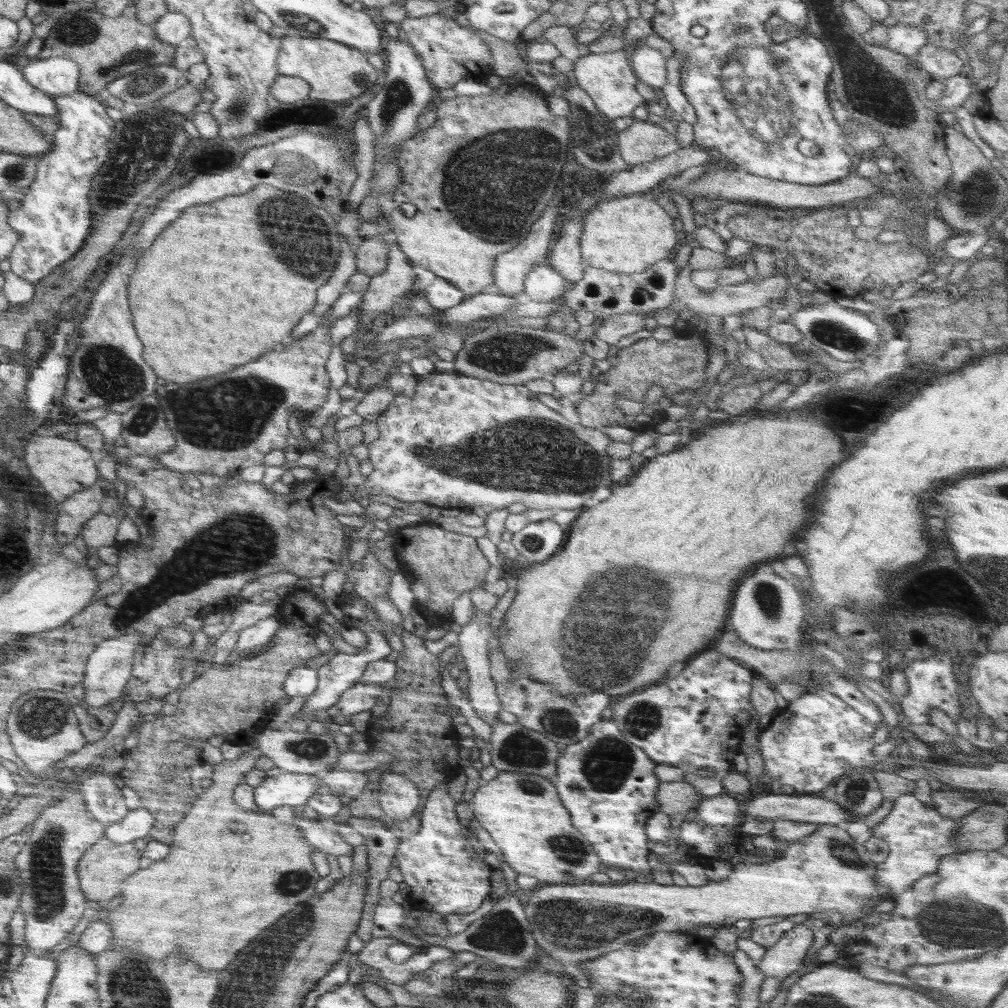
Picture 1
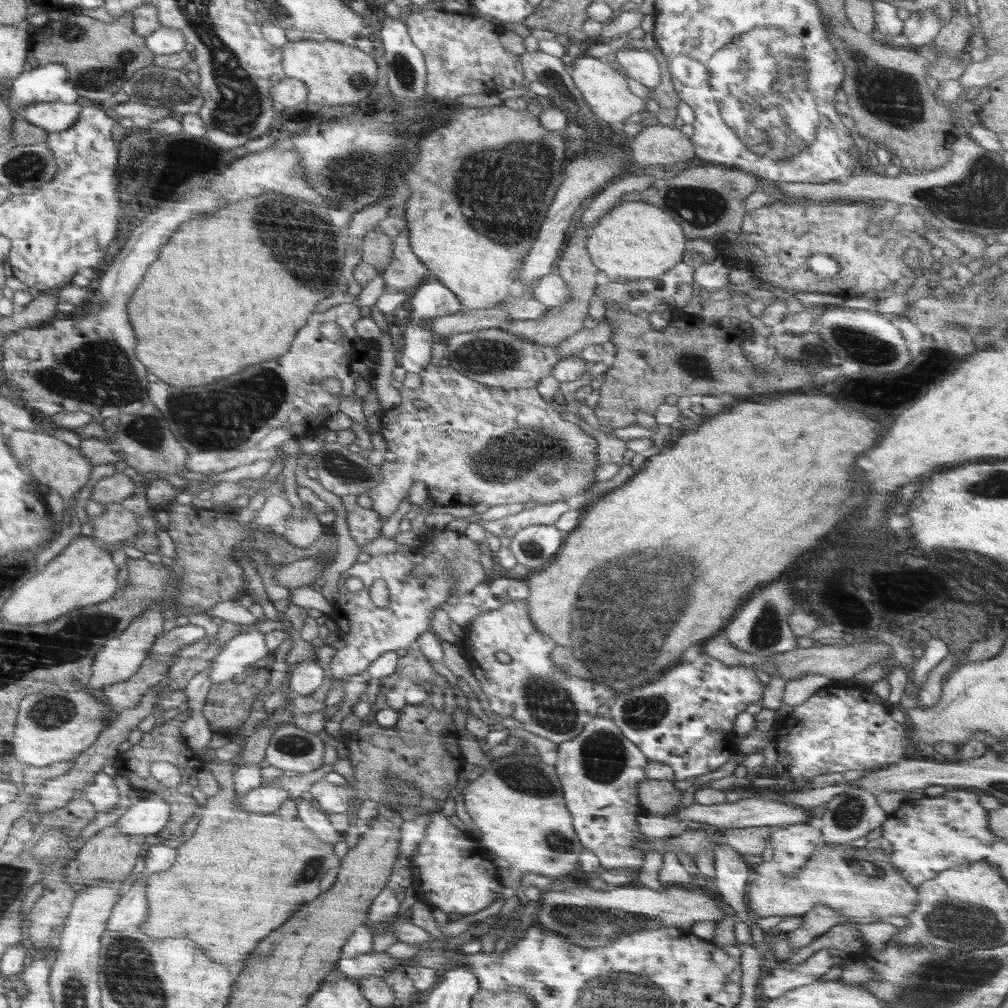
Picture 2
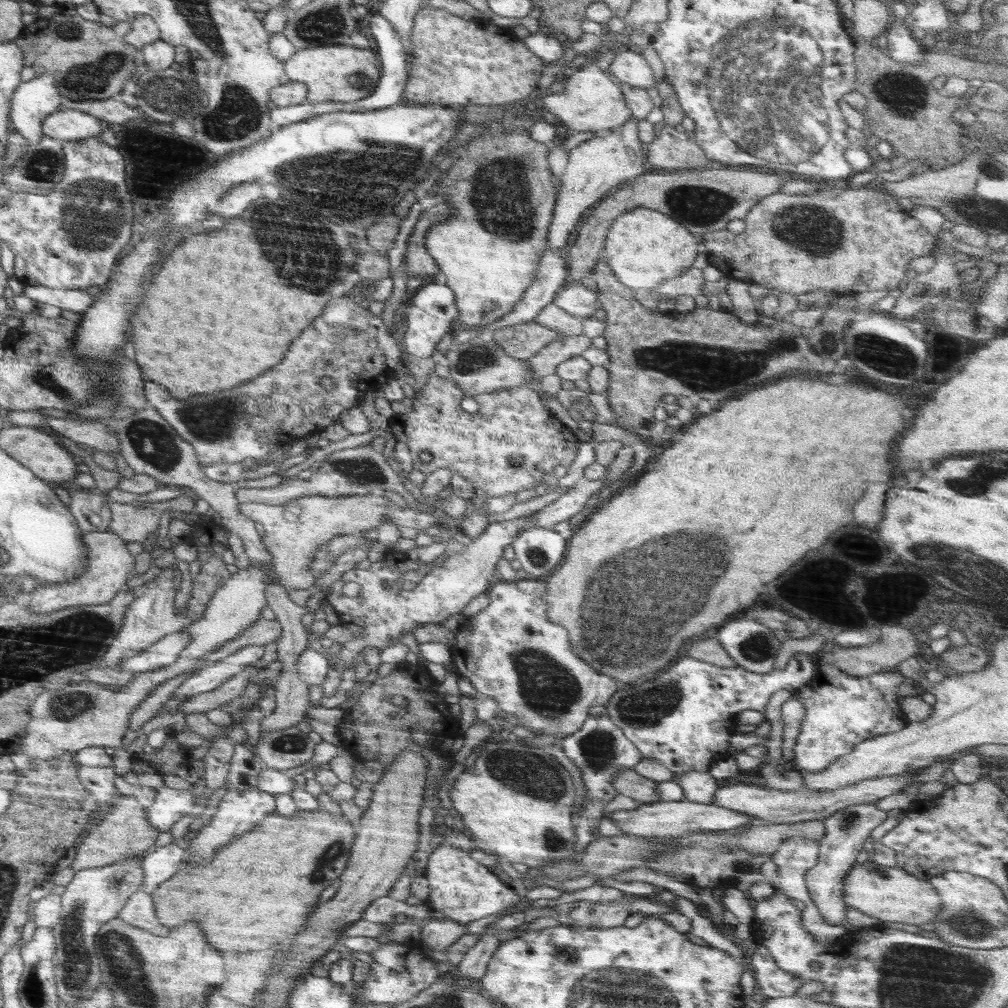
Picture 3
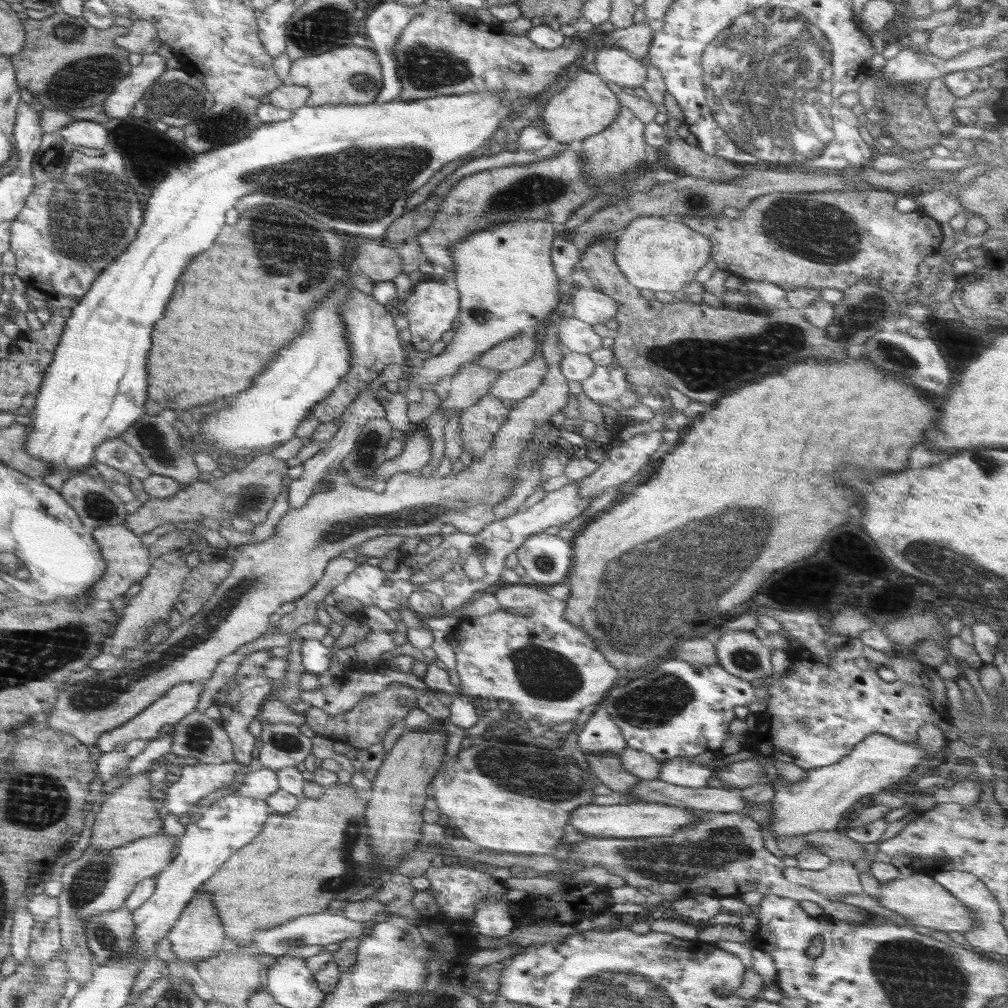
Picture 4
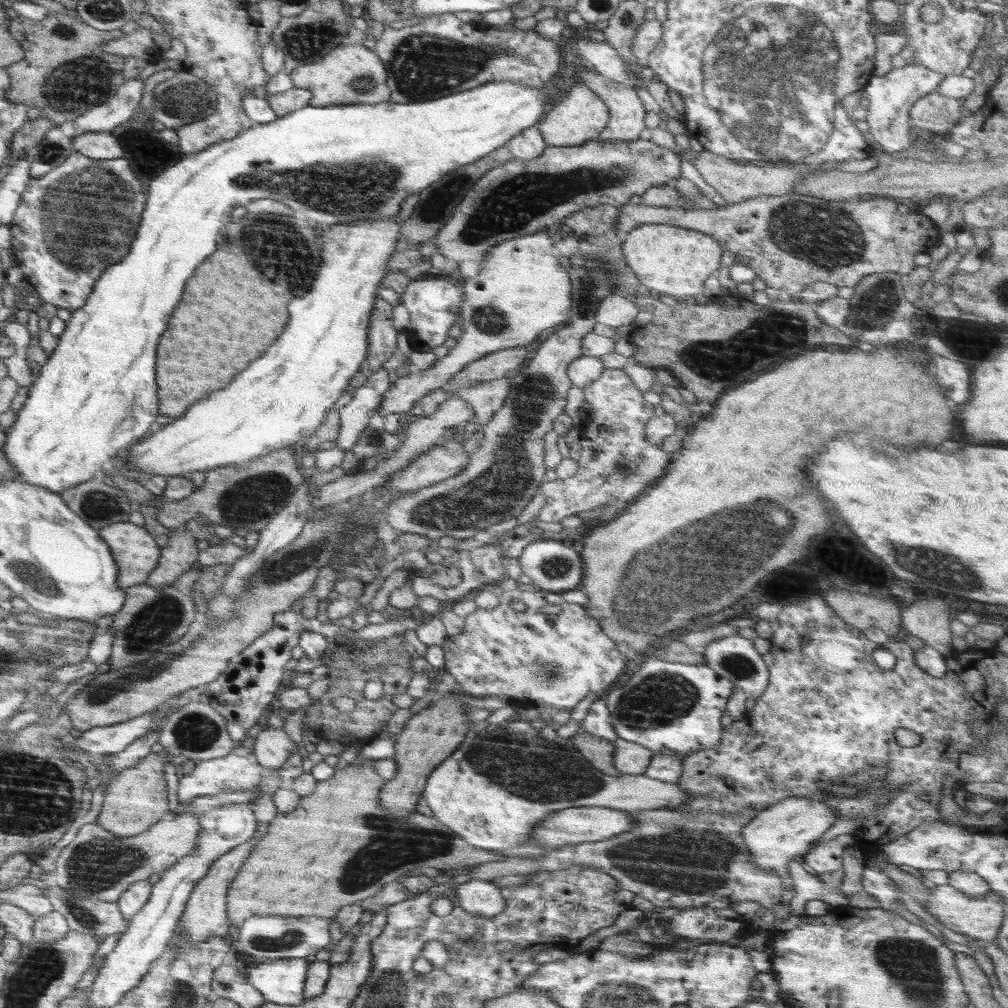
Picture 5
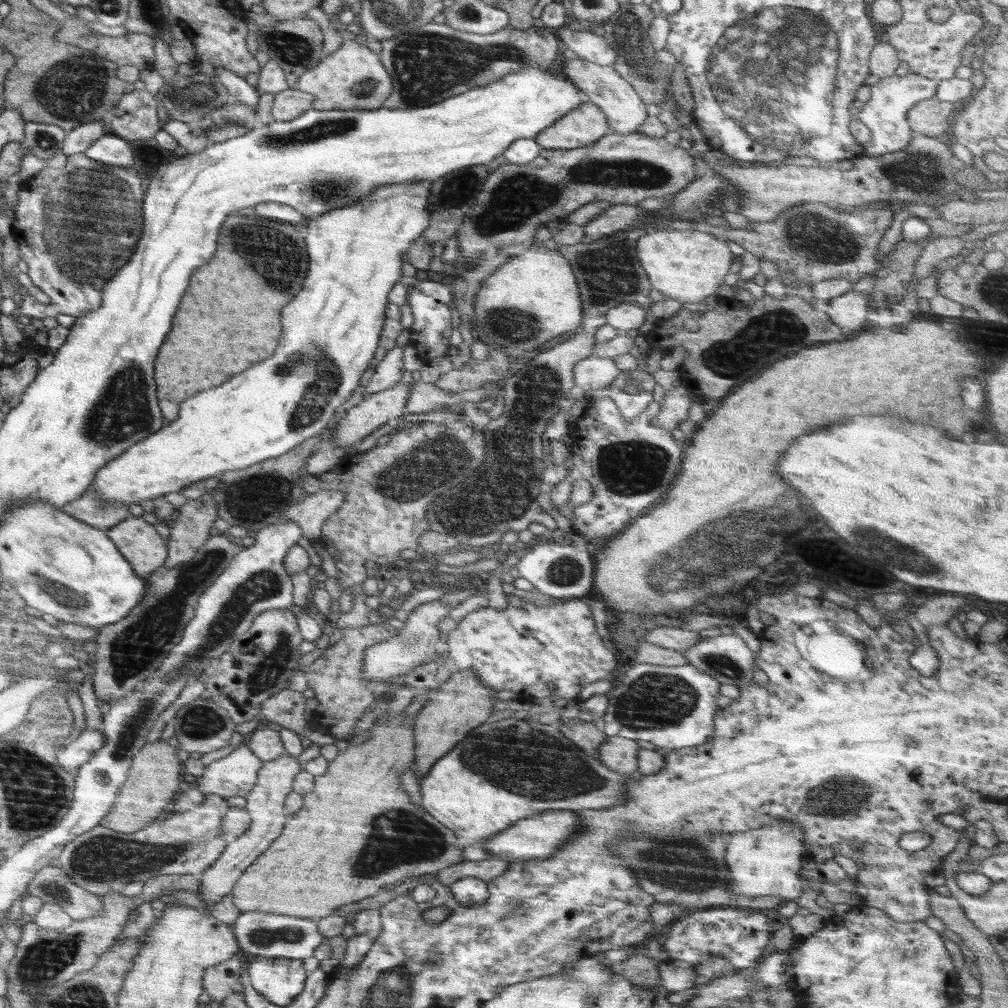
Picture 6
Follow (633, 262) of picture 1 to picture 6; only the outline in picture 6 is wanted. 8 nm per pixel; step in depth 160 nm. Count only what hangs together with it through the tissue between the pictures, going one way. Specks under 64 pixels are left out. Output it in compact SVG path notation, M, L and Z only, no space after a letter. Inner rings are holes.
M666 228L638 239L636 252L650 284L665 298L700 303L714 300L734 258L727 242L692 228Z

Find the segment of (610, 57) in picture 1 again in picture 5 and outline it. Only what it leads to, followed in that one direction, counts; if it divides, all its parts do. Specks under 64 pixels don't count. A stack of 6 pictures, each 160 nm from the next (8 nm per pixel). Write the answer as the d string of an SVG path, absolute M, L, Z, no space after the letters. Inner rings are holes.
M576 82L562 100L555 101L536 125L548 147L578 146L599 138L609 121L610 112L602 99L583 82Z

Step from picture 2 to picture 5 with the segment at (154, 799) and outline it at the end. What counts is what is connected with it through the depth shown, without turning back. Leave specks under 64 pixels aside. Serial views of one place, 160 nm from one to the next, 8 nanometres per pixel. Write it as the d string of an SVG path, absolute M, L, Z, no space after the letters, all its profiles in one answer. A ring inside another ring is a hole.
M235 747L226 756L196 763L192 773L179 778L177 791L179 810L189 809L195 796L220 794L224 790L240 792L255 788L263 778L264 771L265 768L256 760L250 747Z

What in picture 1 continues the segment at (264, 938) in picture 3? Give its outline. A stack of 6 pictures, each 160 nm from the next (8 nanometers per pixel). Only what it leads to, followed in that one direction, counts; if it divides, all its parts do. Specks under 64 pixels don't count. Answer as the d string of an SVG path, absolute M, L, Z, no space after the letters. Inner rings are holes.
M254 744L253 749L243 752L238 758L223 759L213 765L211 779L214 783L204 789L188 814L181 819L166 858L150 864L149 868L138 870L124 882L120 892L122 904L104 919L112 920L114 946L128 948L150 958L174 954L178 946L178 950L202 968L222 970L234 960L238 950L242 950L264 928L274 924L280 914L286 914L294 906L311 900L319 880L311 857L315 846L301 835L299 827L293 823L278 822L272 813L244 810L234 802L234 789L254 768L260 756Z

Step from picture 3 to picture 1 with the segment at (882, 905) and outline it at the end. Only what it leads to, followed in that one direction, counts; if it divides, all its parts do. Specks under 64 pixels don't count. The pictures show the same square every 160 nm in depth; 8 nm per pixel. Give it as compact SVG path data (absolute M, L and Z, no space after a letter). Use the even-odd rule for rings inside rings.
M822 824L812 833L806 835L804 838L797 840L792 845L789 845L781 855L778 855L775 860L770 863L761 863L760 865L753 865L752 863L740 863L738 866L733 866L732 874L728 876L727 880L722 882L709 882L704 886L664 886L664 884L642 884L638 882L618 882L613 884L572 884L572 886L564 886L560 884L541 884L540 888L532 890L532 897L523 906L527 919L532 925L532 936L537 943L540 951L550 955L553 959L559 961L565 968L565 972L572 972L576 970L576 964L578 962L585 961L586 959L598 958L606 953L611 953L613 950L622 948L627 942L640 940L652 935L656 932L673 932L673 931L690 931L690 929L696 929L696 926L711 925L716 927L719 925L732 925L738 920L754 920L755 918L766 918L767 916L783 916L788 917L793 914L811 914L812 912L823 911L836 911L843 914L844 918L842 922L849 923L855 921L857 916L863 914L864 909L872 901L872 895L877 891L877 884L874 882L874 873L876 873L877 864L870 859L866 847L861 843L858 843L848 835L846 832L846 826L834 825L834 824Z

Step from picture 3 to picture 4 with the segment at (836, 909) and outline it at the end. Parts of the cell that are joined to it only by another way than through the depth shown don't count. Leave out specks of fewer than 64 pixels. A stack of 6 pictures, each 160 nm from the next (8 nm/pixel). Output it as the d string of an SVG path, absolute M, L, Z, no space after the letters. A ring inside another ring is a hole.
M832 860L824 870L786 868L782 876L790 883L797 883L818 892L830 902L842 900L842 896L856 895L863 890L859 880L860 873L847 860Z

